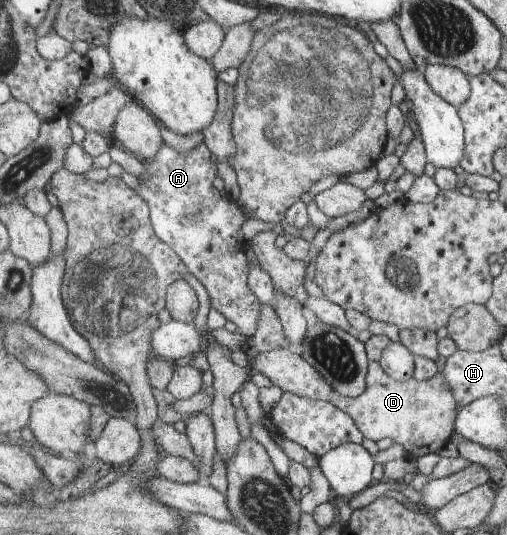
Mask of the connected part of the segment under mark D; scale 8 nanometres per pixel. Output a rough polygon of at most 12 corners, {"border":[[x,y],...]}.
{"border":[[371,361],[362,396],[331,402],[365,439],[417,458],[451,442],[442,372],[397,380]]}

